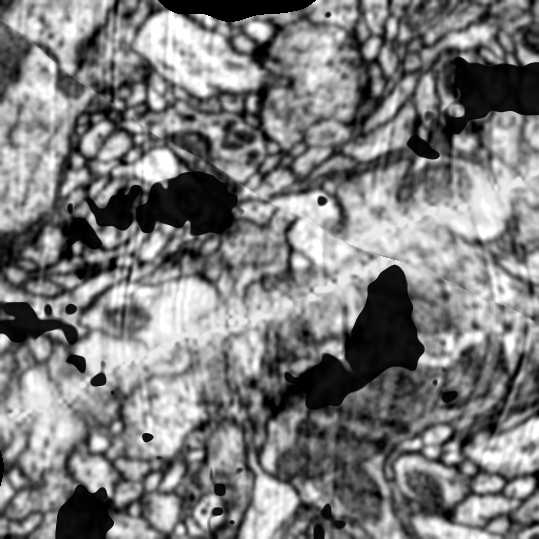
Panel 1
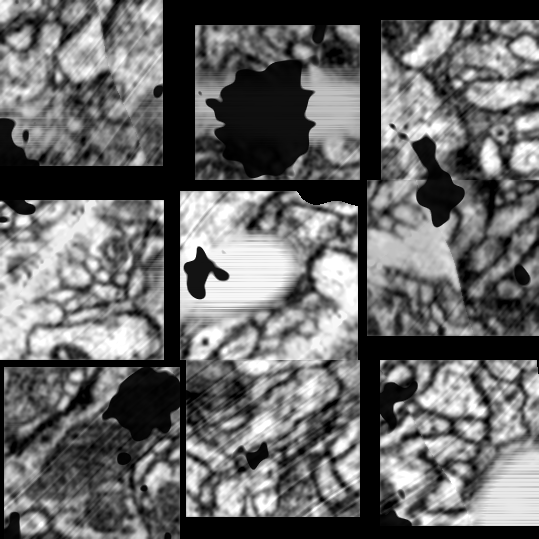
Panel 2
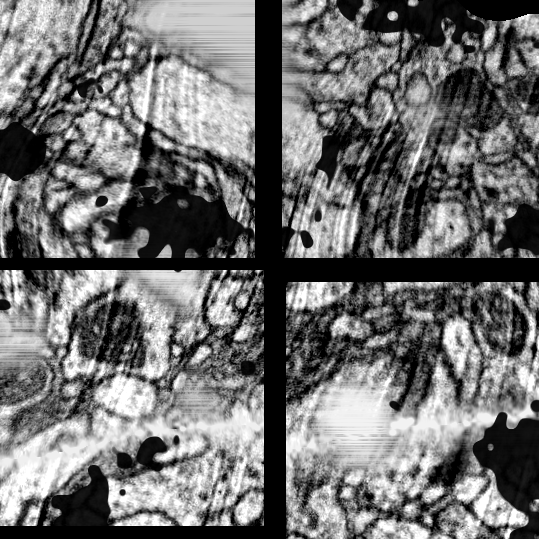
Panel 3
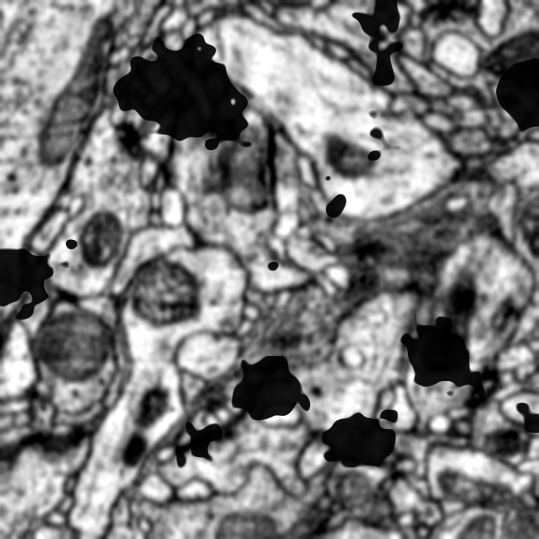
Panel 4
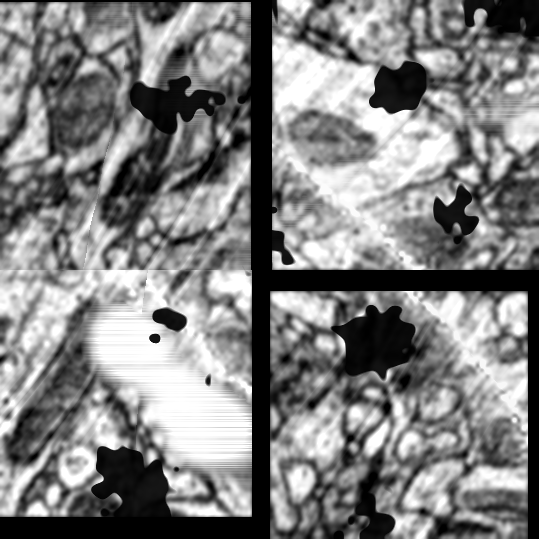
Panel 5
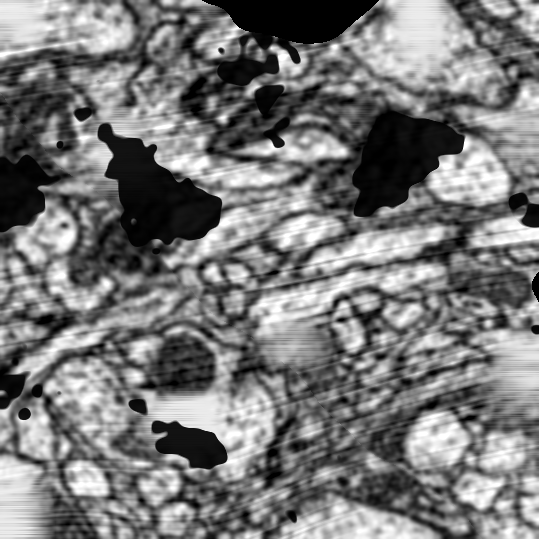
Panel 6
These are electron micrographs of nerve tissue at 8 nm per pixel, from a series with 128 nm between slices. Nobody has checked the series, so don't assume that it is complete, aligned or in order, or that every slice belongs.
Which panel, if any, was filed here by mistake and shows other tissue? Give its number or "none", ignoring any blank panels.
6

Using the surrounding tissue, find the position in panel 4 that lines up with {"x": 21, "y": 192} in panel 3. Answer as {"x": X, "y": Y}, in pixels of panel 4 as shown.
{"x": 112, "y": 177}

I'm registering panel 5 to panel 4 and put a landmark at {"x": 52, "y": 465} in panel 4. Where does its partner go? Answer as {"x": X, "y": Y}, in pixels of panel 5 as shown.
{"x": 42, "y": 239}

